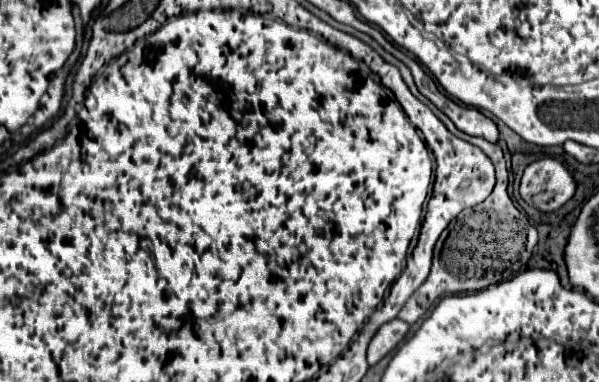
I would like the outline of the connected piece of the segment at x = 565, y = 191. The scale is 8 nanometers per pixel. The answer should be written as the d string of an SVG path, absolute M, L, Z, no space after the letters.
M545 157L526 166L520 196L540 212L554 212L576 192L576 180L561 160Z

